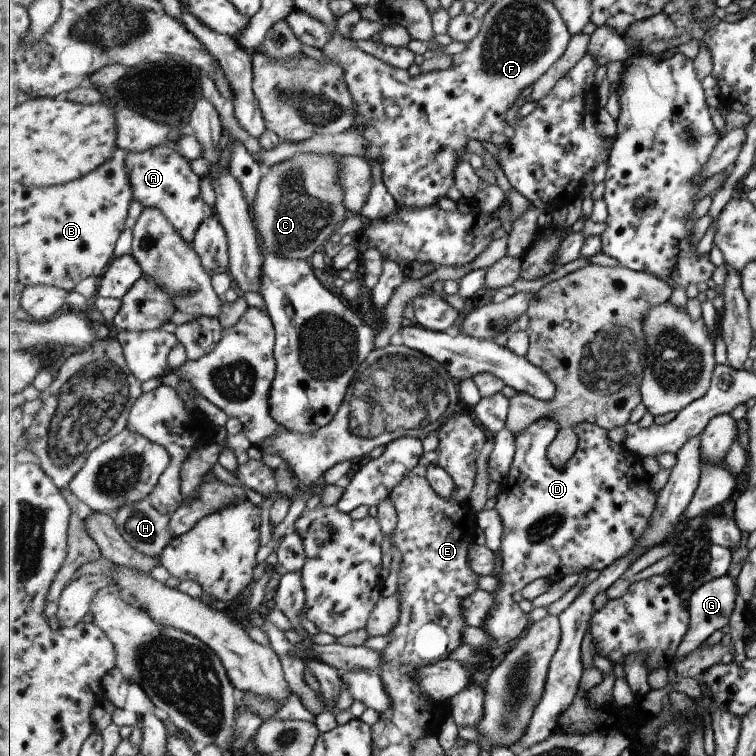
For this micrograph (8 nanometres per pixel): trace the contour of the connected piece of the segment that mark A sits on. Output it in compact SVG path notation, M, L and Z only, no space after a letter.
M161 145L143 152L128 152L125 164L128 164L135 200L146 208L159 208L179 232L179 236L193 244L199 227L215 214L215 208L203 200L202 177L193 172L189 161L174 148Z

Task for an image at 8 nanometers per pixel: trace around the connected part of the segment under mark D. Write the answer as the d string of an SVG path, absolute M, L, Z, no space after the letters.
M543 418L531 424L525 432L516 436L516 455L512 466L512 476L501 487L496 498L494 509L503 520L504 535L501 543L502 570L497 590L492 592L497 598L495 608L491 610L489 618L485 620L483 628L495 640L493 648L505 644L510 645L524 635L531 625L530 616L520 603L513 600L513 593L523 590L537 578L551 578L551 576L574 575L591 570L605 570L623 556L627 556L637 540L647 532L651 524L653 512L657 508L659 492L651 490L651 475L644 467L644 459L639 458L635 452L627 450L625 443L613 442L609 438L608 430L598 424L582 422L575 426L579 439L579 448L575 456L563 466L555 468L549 460L549 446L557 436L559 424L551 418Z

